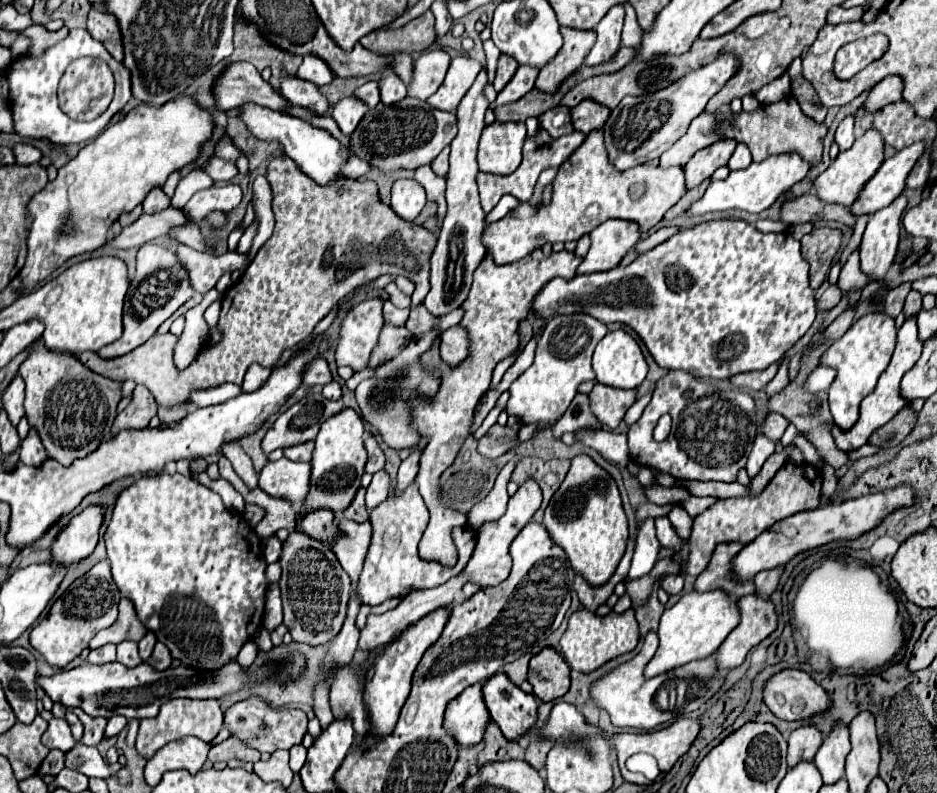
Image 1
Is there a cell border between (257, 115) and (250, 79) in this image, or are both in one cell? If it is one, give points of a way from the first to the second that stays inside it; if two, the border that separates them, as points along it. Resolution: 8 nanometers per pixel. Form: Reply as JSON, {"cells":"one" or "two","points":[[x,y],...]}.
{"cells":"two","points":[[239,107],[241,106],[241,104],[255,103],[260,104],[261,106],[266,106],[267,108],[270,108],[271,110],[277,112],[287,113]]}

